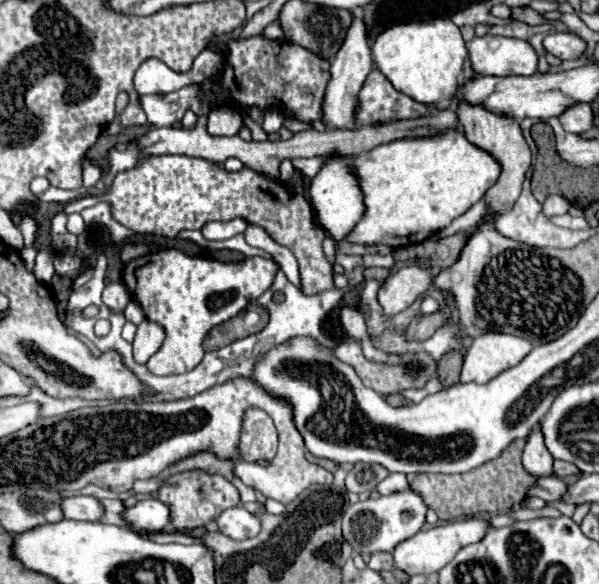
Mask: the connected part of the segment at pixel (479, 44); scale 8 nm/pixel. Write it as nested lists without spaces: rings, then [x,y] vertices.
[[[487,34],[473,38],[467,50],[475,74],[531,76],[537,72],[537,54],[527,40]]]

